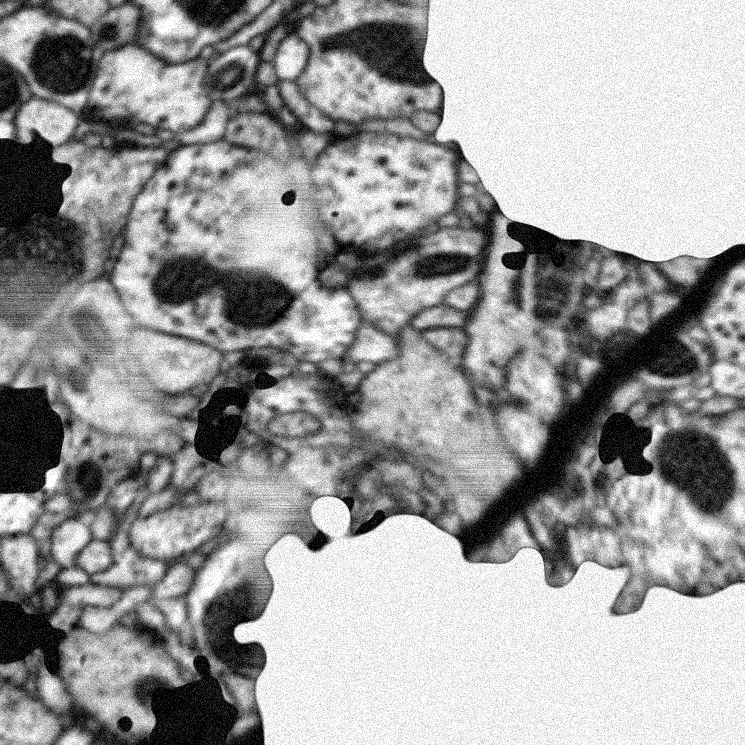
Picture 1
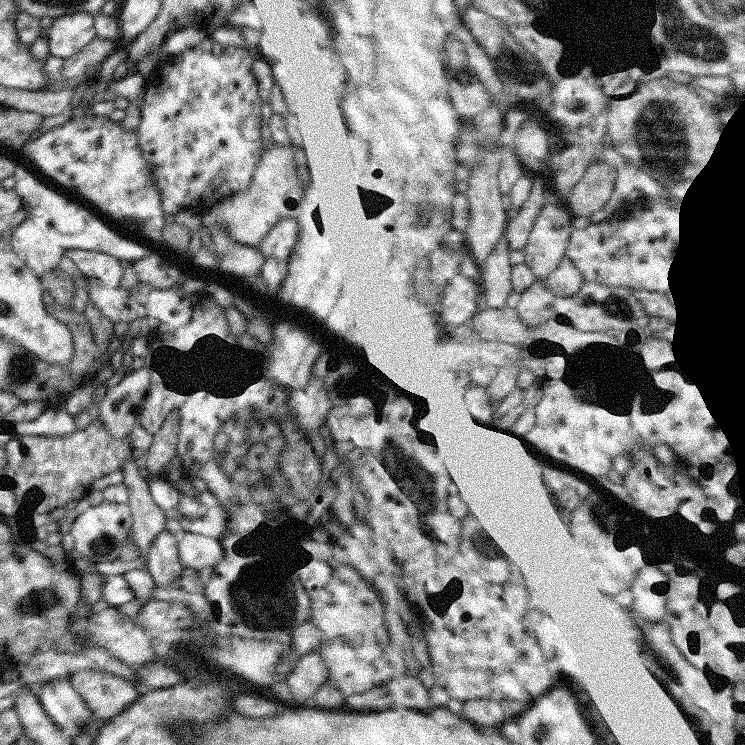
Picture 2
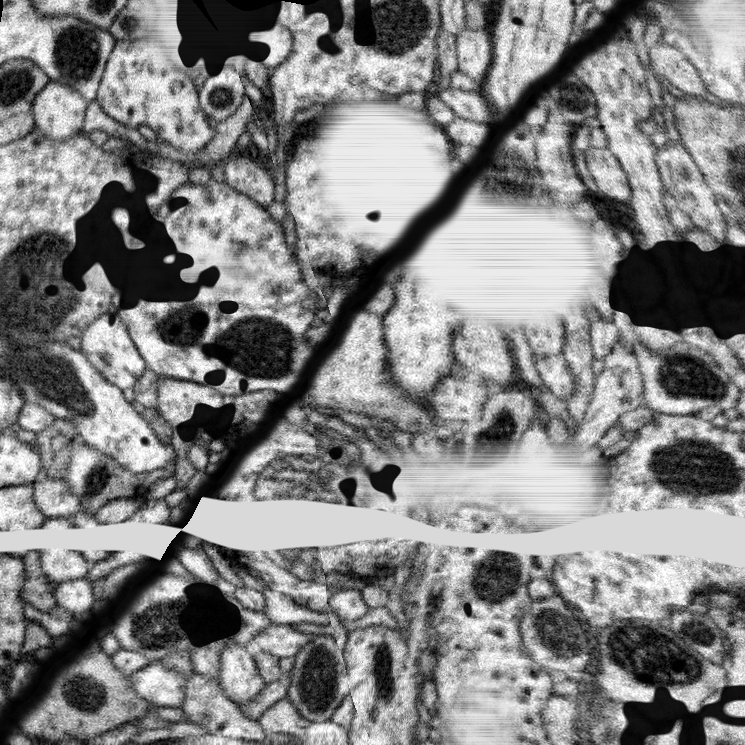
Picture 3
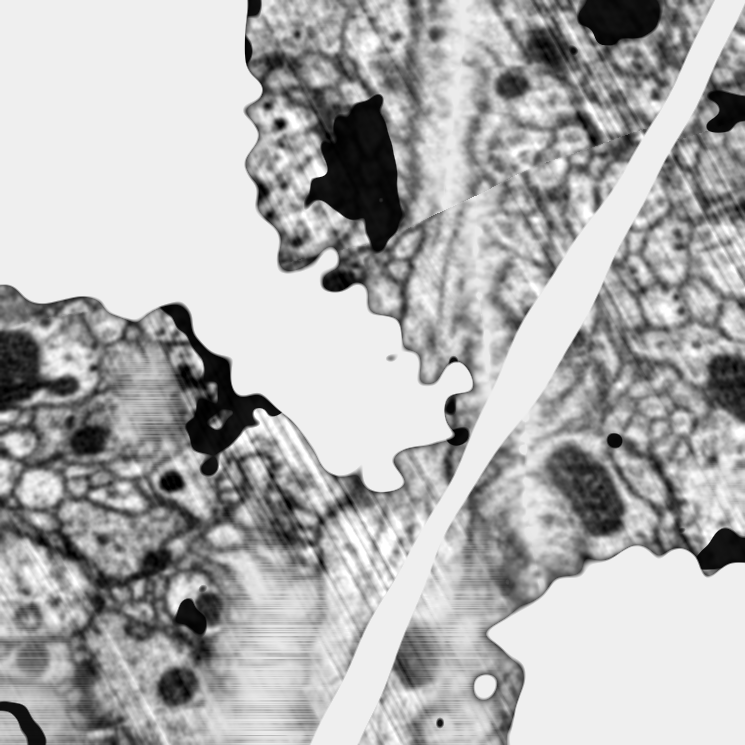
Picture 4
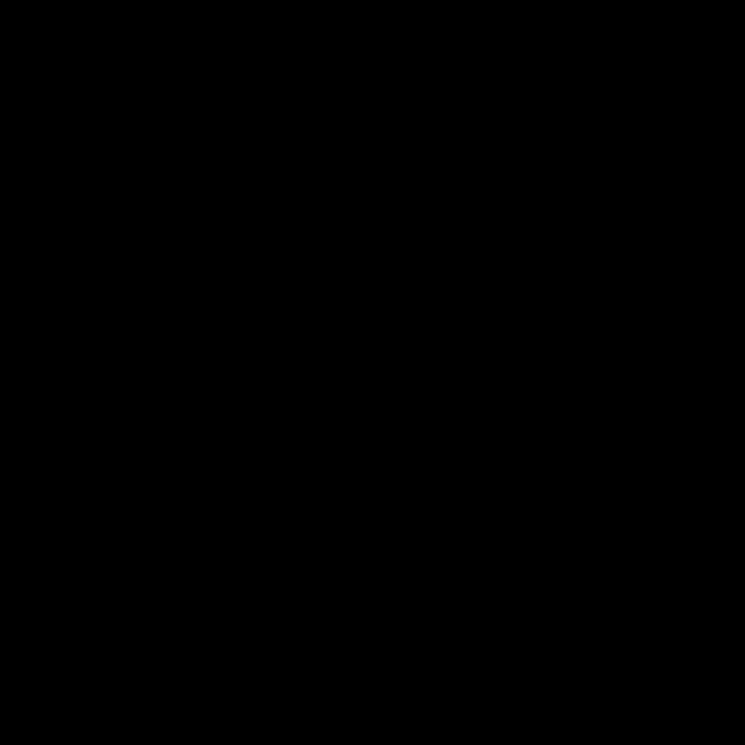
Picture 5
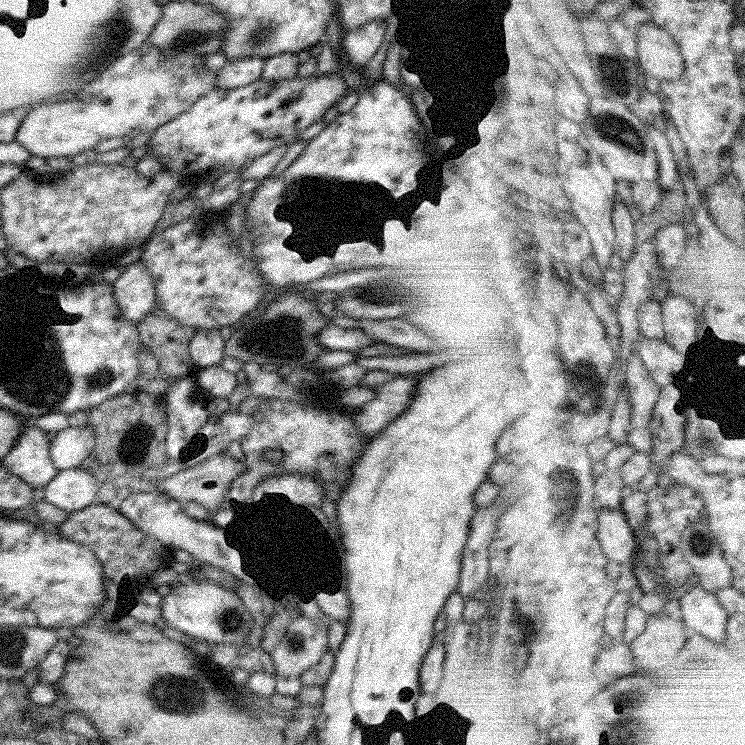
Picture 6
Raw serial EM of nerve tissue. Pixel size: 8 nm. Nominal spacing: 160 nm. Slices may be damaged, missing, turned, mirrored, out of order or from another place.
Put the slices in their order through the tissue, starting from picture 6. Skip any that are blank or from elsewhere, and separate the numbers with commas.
6, 4, 2, 3, 1

